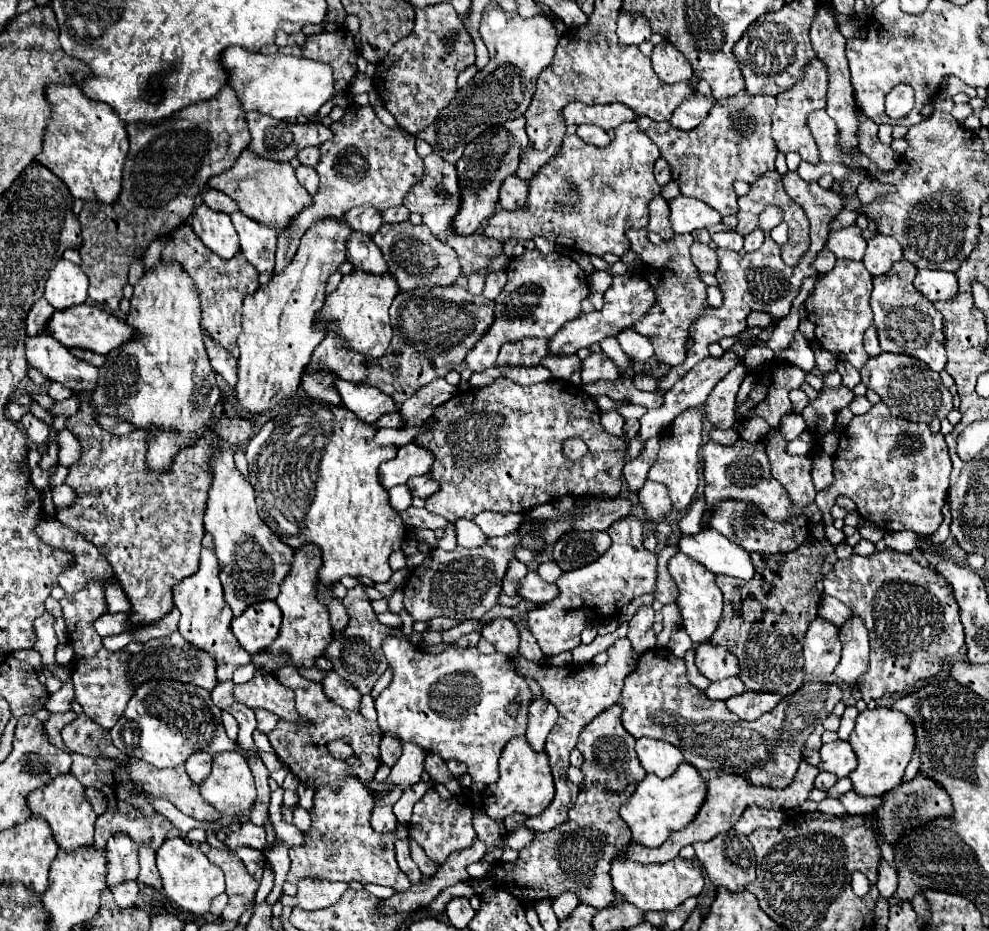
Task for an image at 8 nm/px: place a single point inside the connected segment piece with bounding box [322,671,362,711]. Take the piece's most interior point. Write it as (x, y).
(337, 690)

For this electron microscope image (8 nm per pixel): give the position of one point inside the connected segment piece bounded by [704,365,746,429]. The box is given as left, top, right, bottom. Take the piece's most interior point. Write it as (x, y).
(719, 407)

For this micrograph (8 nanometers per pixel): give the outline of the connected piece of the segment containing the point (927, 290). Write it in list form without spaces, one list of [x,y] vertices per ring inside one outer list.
[[[918,269],[918,275],[914,279],[914,287],[930,301],[952,299],[958,291],[958,283],[956,283],[954,273],[932,271],[932,269]]]

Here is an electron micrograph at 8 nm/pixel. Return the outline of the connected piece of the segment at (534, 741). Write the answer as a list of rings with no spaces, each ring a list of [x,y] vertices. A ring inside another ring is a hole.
[[[542,695],[532,697],[528,711],[530,711],[530,719],[528,719],[528,729],[526,729],[526,739],[536,751],[542,751],[544,741],[558,719],[558,711]]]

